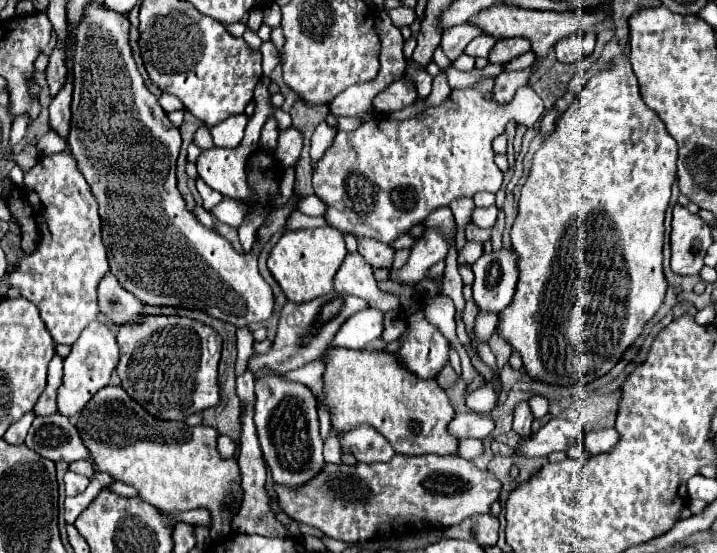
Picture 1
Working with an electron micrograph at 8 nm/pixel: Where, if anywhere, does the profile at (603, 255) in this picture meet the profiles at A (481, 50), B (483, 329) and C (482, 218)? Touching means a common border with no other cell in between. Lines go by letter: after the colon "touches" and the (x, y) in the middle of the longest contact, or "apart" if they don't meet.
A: apart
B: touches (497, 322)
C: apart

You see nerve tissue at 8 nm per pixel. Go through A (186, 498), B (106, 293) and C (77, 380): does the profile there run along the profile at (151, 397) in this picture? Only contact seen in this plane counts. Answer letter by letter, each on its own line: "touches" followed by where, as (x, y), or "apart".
A: touches (147, 410)
B: touches (131, 321)
C: touches (118, 348)

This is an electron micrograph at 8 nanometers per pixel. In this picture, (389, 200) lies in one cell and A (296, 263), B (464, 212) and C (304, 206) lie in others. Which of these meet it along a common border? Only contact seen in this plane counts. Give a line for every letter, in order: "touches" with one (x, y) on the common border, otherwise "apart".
A: touches (336, 228)
B: touches (460, 197)
C: touches (322, 201)

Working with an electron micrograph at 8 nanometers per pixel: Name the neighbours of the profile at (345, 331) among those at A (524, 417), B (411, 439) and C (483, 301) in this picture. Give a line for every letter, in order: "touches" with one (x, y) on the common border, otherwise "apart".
A: apart
B: touches (348, 347)
C: apart

